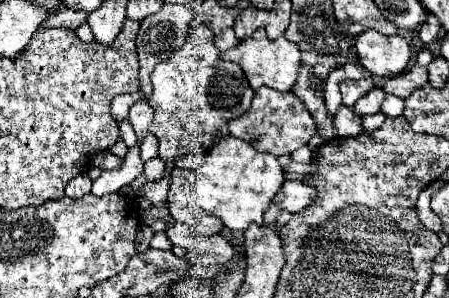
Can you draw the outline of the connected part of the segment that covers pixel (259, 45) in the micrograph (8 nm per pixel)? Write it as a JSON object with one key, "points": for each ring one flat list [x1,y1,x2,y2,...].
{"points":[[258,29,252,37,246,37,244,41,240,41,234,49,222,51,222,57,226,61,236,61,244,69,246,79,250,81,250,87,254,91,260,89,262,85,272,87,272,89,276,89,280,93,292,91,292,87,294,87,294,83,298,79,298,69,302,65,300,49,292,41,288,41,286,37,278,37,276,41,270,41,266,37,264,29]]}

